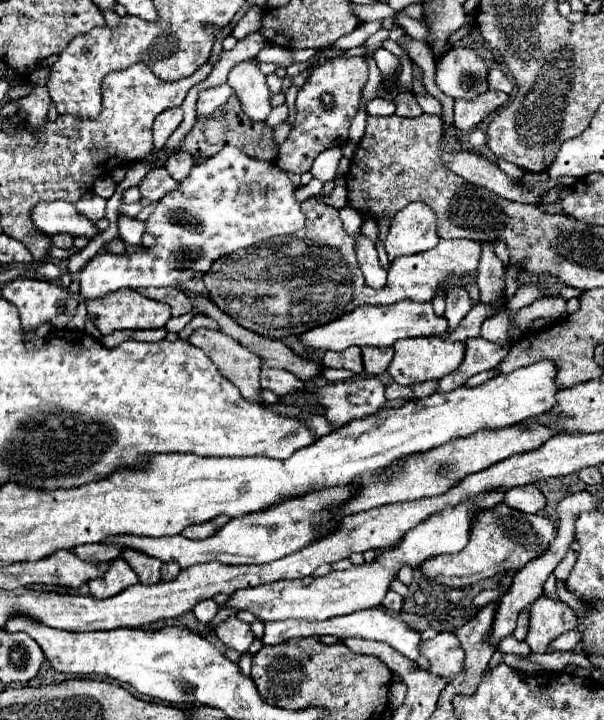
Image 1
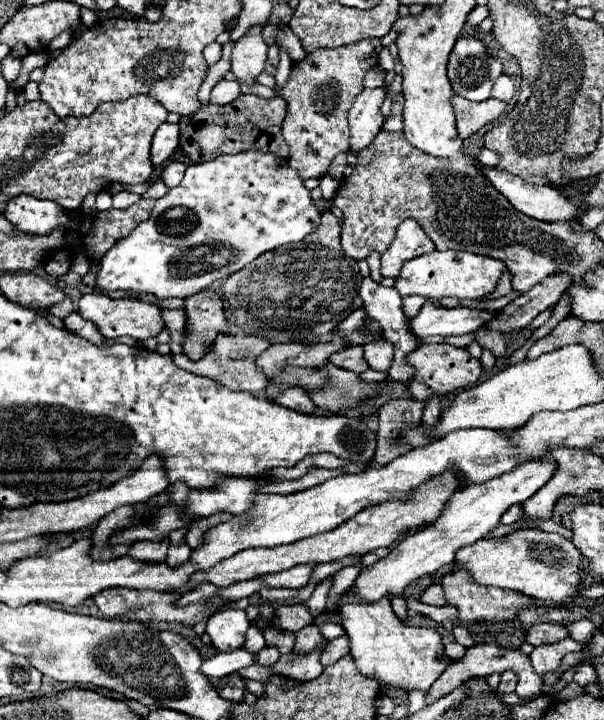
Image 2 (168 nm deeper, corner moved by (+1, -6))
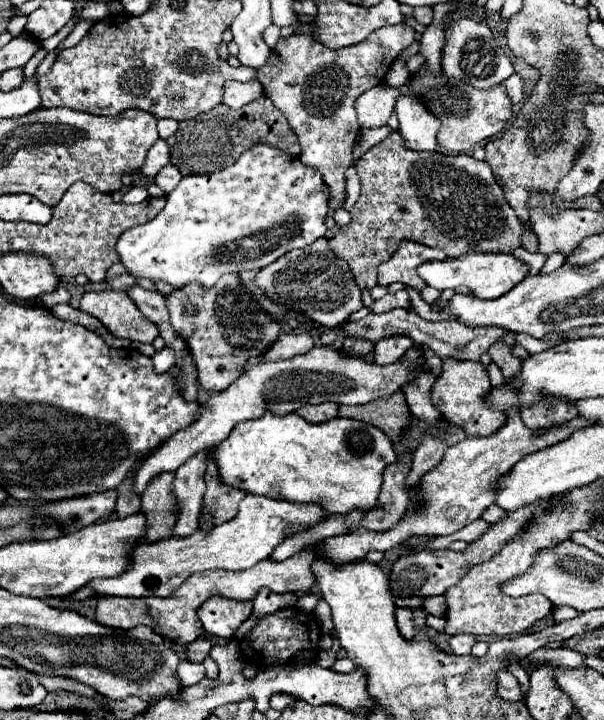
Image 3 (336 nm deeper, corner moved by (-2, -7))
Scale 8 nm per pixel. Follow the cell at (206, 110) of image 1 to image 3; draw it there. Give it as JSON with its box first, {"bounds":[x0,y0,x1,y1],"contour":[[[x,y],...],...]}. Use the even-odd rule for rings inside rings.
{"bounds":[222,81,262,109],"contour":[[[226,81],[224,83],[224,99],[222,99],[222,103],[228,105],[230,109],[240,109],[246,103],[258,99],[260,95],[262,95],[260,81],[248,81],[248,83]]]}

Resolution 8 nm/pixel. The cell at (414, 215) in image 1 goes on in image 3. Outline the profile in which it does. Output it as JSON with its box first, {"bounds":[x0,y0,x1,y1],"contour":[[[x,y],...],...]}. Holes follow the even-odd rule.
{"bounds":[378,241,446,291],"contour":[[[402,241],[398,245],[396,253],[378,267],[378,283],[388,287],[390,283],[400,281],[400,283],[408,283],[410,287],[420,291],[424,287],[424,281],[418,277],[416,267],[420,263],[432,261],[432,259],[446,259],[446,255],[440,249],[426,247],[416,241]]]}

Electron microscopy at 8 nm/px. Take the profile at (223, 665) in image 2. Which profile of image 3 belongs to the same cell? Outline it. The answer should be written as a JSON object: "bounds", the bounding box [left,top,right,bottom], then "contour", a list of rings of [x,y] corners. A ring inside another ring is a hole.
{"bounds":[176,661,206,687],"contour":[[[182,661],[182,663],[178,665],[176,675],[180,677],[182,685],[184,685],[184,687],[188,687],[188,685],[194,685],[194,683],[202,681],[202,679],[206,677],[206,669],[204,669],[204,665],[202,665],[202,663],[190,663],[190,661]]]}

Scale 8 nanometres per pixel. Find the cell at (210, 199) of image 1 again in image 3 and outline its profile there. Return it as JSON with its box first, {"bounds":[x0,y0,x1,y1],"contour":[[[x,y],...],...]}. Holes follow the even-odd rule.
{"bounds":[116,143,330,289],"contour":[[[260,143],[260,145],[254,145],[252,149],[248,149],[246,153],[242,153],[240,159],[238,159],[234,165],[230,165],[230,167],[226,167],[226,169],[222,169],[222,171],[214,171],[214,173],[210,173],[210,175],[188,175],[188,177],[184,177],[184,179],[180,181],[180,185],[166,197],[166,207],[164,207],[152,221],[148,221],[148,223],[144,223],[144,225],[136,225],[136,227],[128,229],[124,235],[120,235],[120,239],[118,239],[118,243],[116,243],[116,253],[118,253],[118,257],[120,257],[120,263],[126,267],[128,275],[146,277],[146,279],[150,279],[150,281],[164,281],[164,283],[172,285],[174,289],[182,289],[182,287],[186,287],[186,285],[190,285],[190,283],[198,283],[200,287],[208,289],[208,287],[212,287],[224,273],[258,271],[258,269],[270,265],[272,261],[276,261],[280,255],[284,255],[284,253],[288,253],[288,251],[292,251],[292,249],[302,249],[302,247],[314,243],[318,237],[324,237],[324,233],[328,231],[328,227],[324,225],[324,219],[326,219],[330,207],[328,207],[328,201],[326,201],[326,197],[324,197],[322,187],[324,187],[324,181],[322,181],[322,175],[320,175],[318,171],[314,171],[314,169],[310,169],[310,167],[304,167],[298,157],[292,157],[292,155],[284,153],[282,149],[276,149],[276,147],[270,147],[270,145]]]}

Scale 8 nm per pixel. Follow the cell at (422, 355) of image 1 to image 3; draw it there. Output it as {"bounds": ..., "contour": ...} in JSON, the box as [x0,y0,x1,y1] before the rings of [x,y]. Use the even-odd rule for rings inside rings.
{"bounds":[430,361,506,435],"contour":[[[442,361],[442,373],[436,377],[436,383],[432,385],[430,399],[434,407],[452,423],[460,425],[468,435],[492,435],[498,431],[506,417],[500,411],[492,411],[484,403],[484,395],[490,391],[490,379],[488,371],[480,361]]]}

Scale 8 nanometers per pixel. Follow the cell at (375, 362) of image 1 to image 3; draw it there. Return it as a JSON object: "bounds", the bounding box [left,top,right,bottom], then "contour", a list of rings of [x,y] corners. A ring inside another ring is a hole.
{"bounds":[374,335,414,365],"contour":[[[394,335],[394,337],[386,337],[382,341],[376,343],[374,347],[374,361],[378,365],[390,365],[392,361],[398,361],[408,347],[412,347],[414,341],[402,335]]]}

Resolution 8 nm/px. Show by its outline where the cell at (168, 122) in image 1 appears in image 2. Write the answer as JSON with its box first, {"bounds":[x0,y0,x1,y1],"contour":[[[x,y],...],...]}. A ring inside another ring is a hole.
{"bounds":[151,124,179,166],"contour":[[[161,124],[153,136],[153,146],[151,146],[151,162],[153,166],[163,164],[165,160],[171,158],[179,144],[179,126],[177,124]]]}

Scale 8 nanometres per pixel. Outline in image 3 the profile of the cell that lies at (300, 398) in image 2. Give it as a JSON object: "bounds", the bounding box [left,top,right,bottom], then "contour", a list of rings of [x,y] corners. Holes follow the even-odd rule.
{"bounds":[296,403,338,423],"contour":[[[320,403],[320,405],[302,405],[296,411],[300,417],[304,417],[310,423],[324,423],[328,419],[334,419],[338,415],[336,403]]]}

